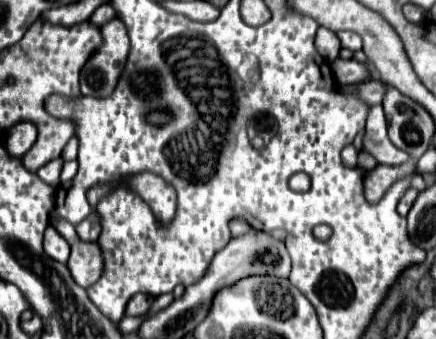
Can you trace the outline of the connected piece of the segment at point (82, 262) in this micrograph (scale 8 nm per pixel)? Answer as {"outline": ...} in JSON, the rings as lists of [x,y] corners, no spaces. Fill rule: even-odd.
{"outline":[[[55,211],[51,212],[51,221],[56,221],[56,230],[66,239],[70,245],[68,269],[72,279],[80,287],[90,287],[100,279],[102,273],[102,257],[96,243],[84,243],[80,241],[75,227],[65,219],[54,219]]]}

